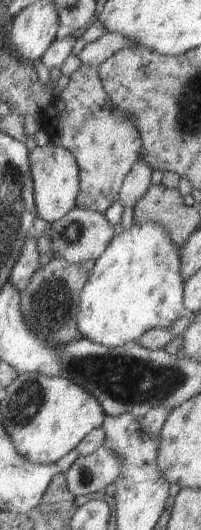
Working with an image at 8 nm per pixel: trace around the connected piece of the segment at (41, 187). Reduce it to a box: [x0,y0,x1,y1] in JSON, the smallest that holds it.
[29,143,79,224]

